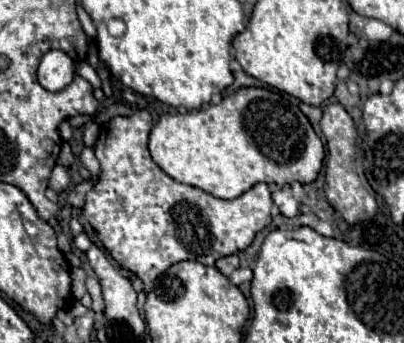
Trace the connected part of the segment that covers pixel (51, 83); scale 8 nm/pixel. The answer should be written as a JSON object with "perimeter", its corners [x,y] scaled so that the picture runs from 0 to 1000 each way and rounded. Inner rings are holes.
{"perimeter":[[[119,149],[94,195],[94,242],[119,265],[153,265],[183,230],[183,184],[153,149]]]}

